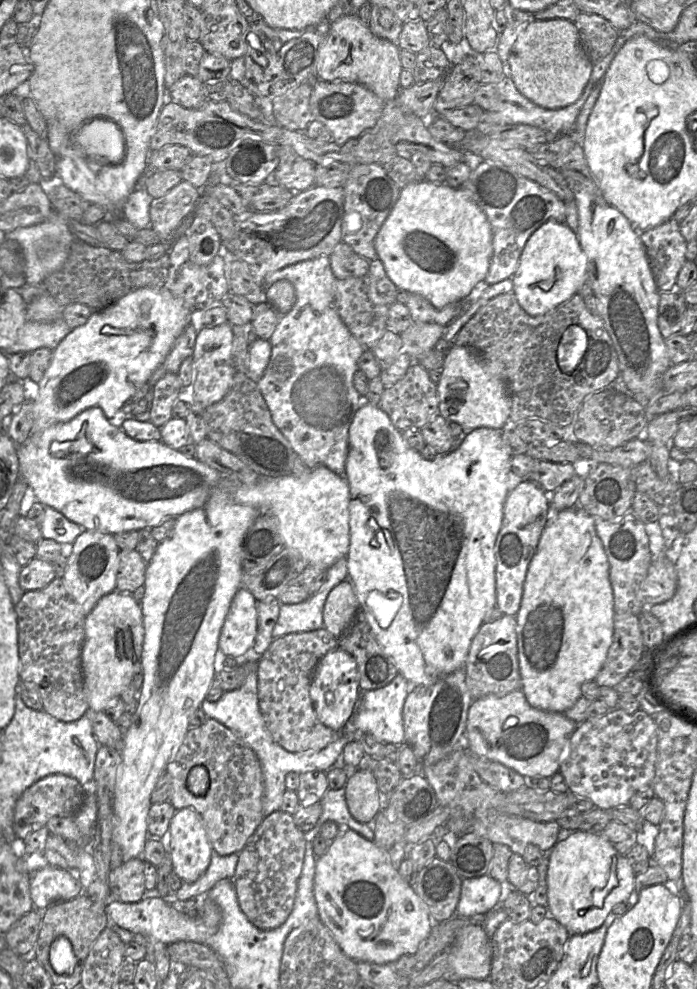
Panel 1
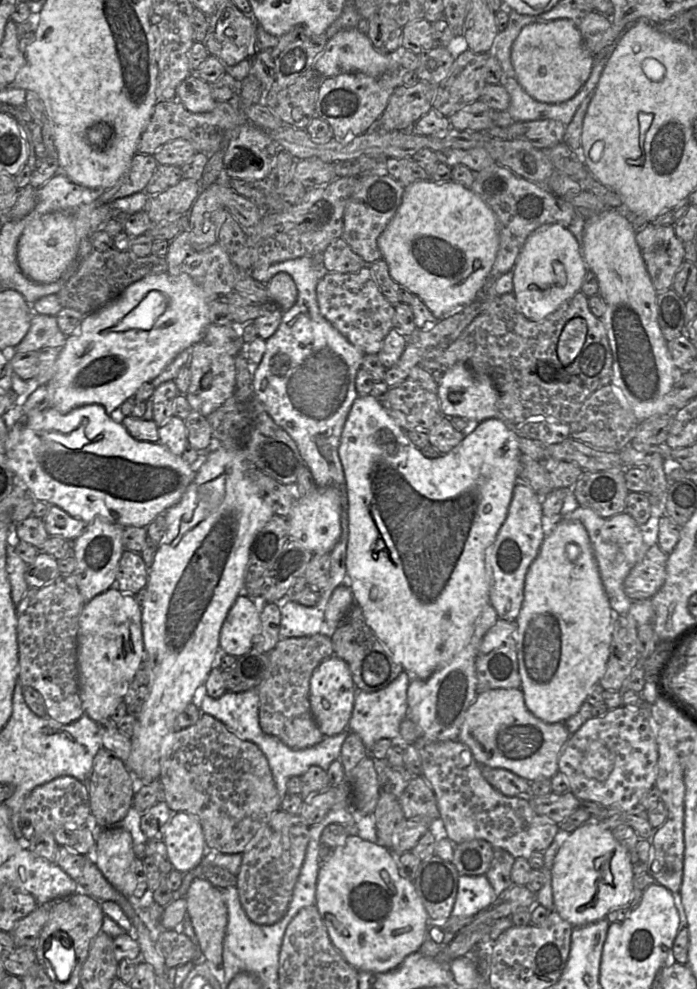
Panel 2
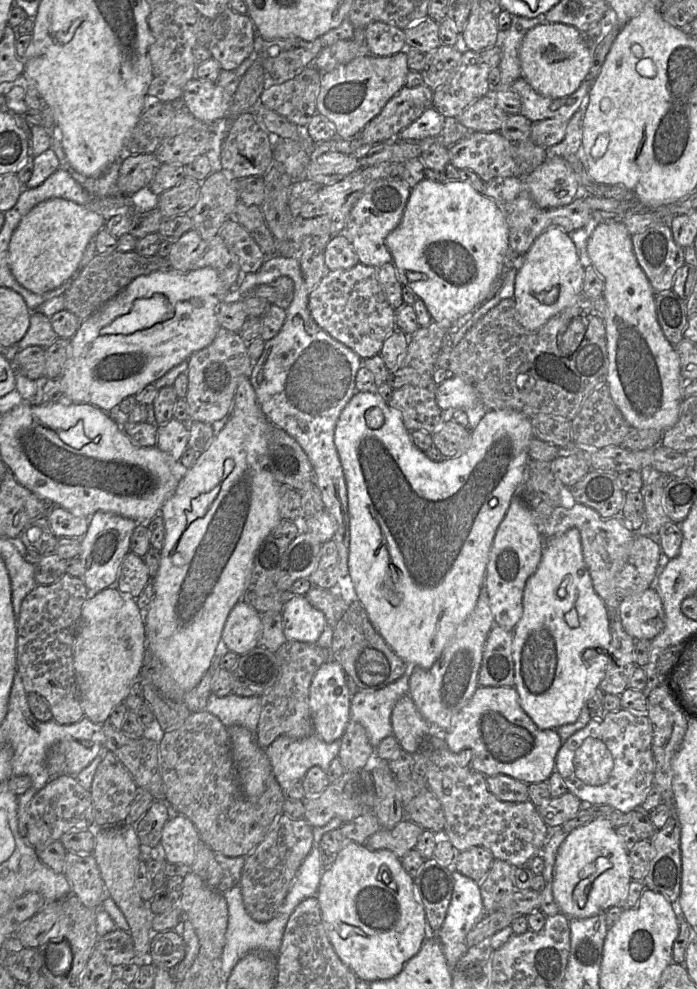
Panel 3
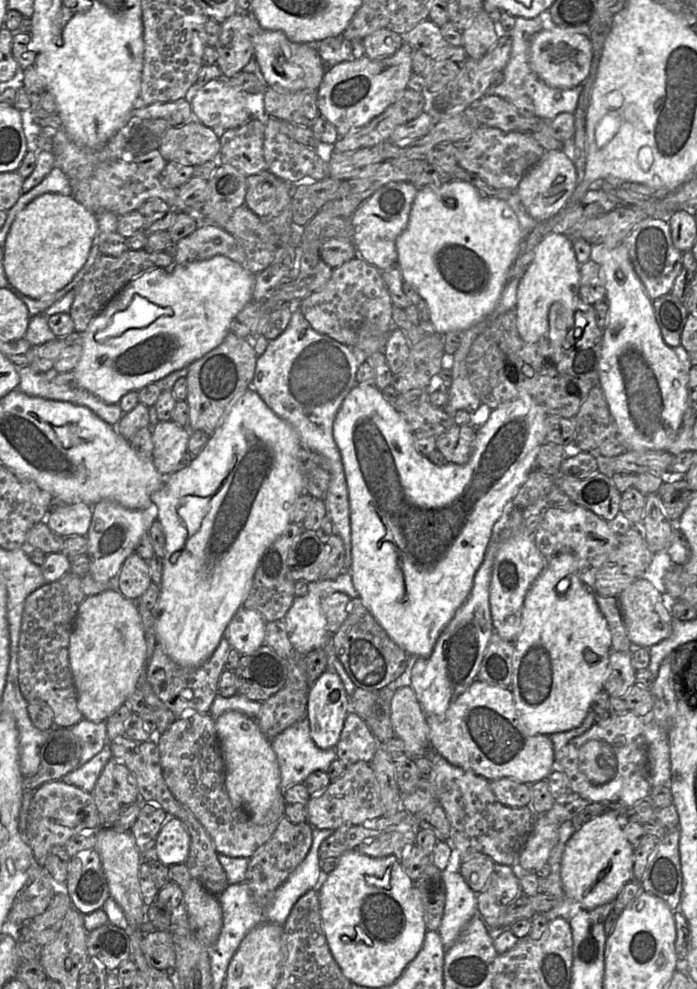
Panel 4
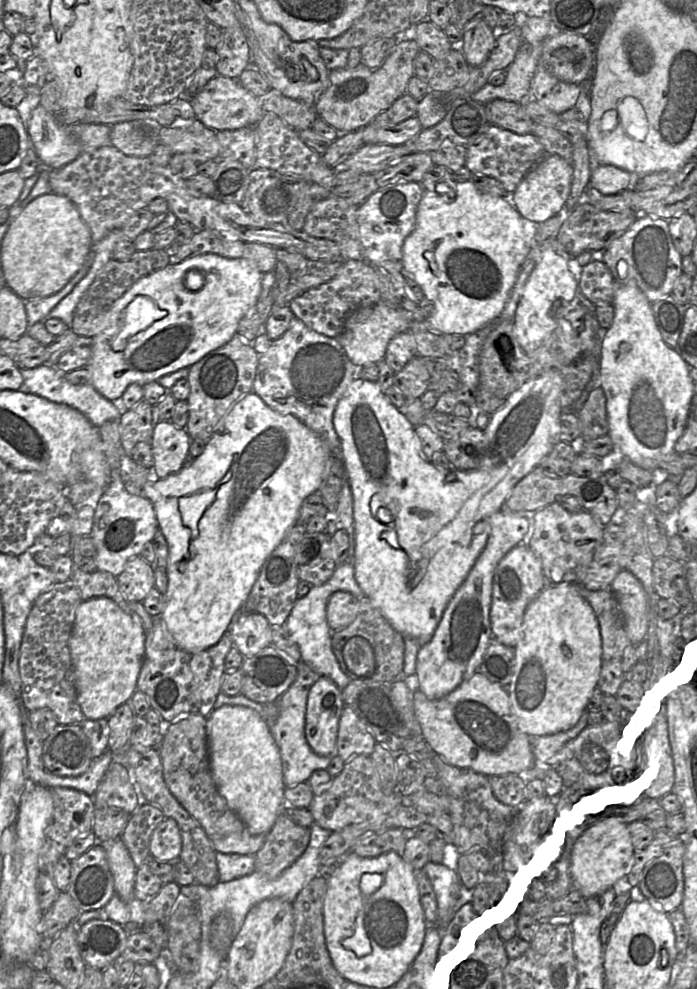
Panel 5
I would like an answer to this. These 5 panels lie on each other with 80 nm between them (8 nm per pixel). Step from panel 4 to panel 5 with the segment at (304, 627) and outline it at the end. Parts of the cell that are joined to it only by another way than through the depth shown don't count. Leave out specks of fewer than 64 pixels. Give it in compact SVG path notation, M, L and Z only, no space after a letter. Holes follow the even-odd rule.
M350 561L339 565L326 583L320 586L313 586L305 597L297 599L285 622L285 628L291 639L300 649L301 662L308 665L319 676L330 678L343 690L351 682L351 679L342 671L333 653L331 644L332 630L326 618L328 599L337 591L349 592L358 600L366 597L365 593L356 582L354 565Z

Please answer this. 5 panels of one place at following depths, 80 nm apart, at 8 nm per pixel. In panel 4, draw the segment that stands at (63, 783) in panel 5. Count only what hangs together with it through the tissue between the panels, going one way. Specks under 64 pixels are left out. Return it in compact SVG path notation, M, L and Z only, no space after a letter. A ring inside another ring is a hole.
M109 743L86 763L65 775L61 780L90 793L106 763L113 757Z

